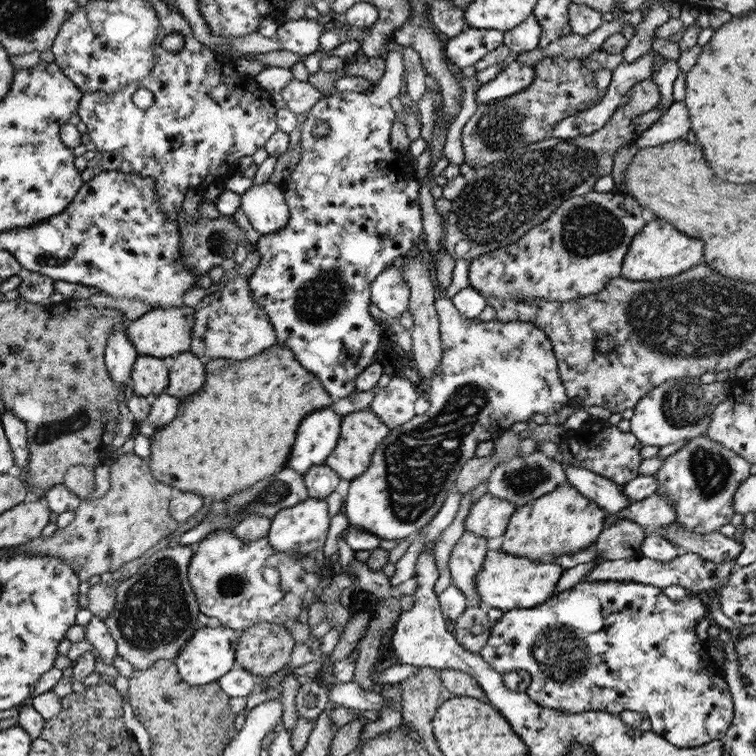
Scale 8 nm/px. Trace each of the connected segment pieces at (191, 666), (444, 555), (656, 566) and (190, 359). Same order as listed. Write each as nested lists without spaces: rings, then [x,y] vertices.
[[[220,625],[217,628],[198,629],[174,658],[180,678],[190,686],[205,685],[217,681],[234,666],[237,648],[234,629]]]
[[[472,491],[467,492],[461,498],[457,514],[442,535],[440,535],[440,540],[435,545],[434,559],[436,561],[436,567],[440,572],[436,584],[434,584],[434,591],[439,595],[440,591],[446,589],[446,587],[452,584],[451,573],[449,570],[449,557],[451,551],[454,549],[456,542],[460,540],[462,534],[465,532],[465,519],[470,513],[471,509],[471,496]]]
[[[688,552],[681,556],[676,556],[672,562],[658,562],[644,556],[635,556],[620,560],[598,560],[598,565],[594,565],[594,569],[584,577],[584,582],[594,582],[598,580],[620,580],[620,581],[638,581],[642,584],[651,584],[661,588],[662,590],[672,584],[683,586],[686,590],[690,590],[692,594],[703,590],[718,588],[724,579],[728,578],[736,569],[736,561],[734,559],[726,563],[713,563],[705,561],[698,554]]]
[[[191,351],[182,352],[175,355],[172,361],[166,394],[180,400],[202,388],[206,380],[206,371],[205,364],[198,356]]]

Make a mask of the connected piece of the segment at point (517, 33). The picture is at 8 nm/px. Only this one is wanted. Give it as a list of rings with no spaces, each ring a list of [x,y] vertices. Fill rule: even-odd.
[[[528,16],[515,28],[504,31],[503,44],[519,54],[532,51],[538,47],[542,30],[536,16]]]

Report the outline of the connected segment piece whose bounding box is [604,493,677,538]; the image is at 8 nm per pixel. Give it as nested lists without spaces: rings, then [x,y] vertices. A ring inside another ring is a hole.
[[[654,494],[645,500],[633,502],[633,504],[620,513],[605,517],[605,528],[618,519],[628,519],[636,522],[644,528],[645,534],[656,535],[664,538],[666,536],[666,526],[676,520],[676,508],[674,504],[669,504],[665,496]]]

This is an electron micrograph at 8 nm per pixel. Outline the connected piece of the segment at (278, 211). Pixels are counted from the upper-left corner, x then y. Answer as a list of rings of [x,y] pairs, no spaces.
[[[269,181],[260,185],[253,184],[241,195],[239,208],[261,235],[278,232],[290,222],[290,209],[282,186]]]

